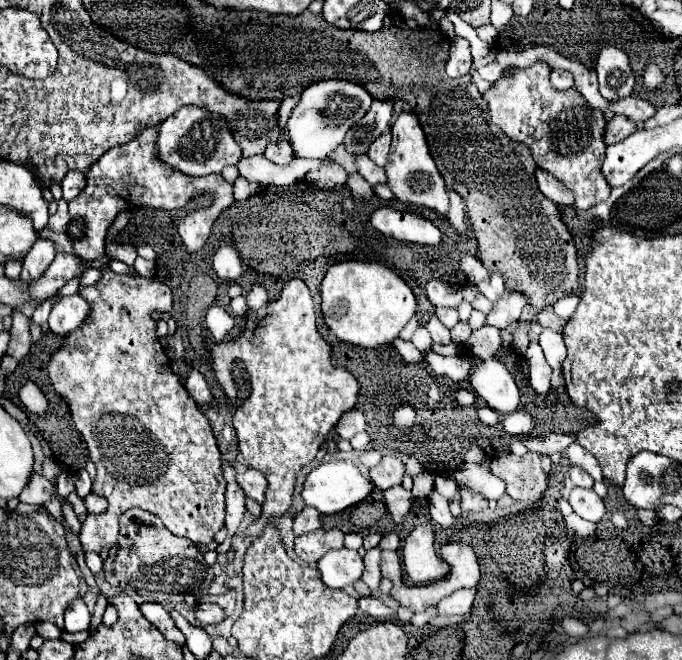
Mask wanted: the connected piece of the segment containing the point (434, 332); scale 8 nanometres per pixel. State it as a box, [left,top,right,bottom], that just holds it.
[426,316,450,344]

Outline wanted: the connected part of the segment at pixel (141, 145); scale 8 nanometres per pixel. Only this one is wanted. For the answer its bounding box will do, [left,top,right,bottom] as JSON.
[68,126,234,260]

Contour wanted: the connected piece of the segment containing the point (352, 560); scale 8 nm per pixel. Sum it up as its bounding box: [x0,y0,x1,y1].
[318,548,366,590]

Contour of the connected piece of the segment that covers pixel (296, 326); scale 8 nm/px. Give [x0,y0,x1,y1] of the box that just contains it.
[204,278,358,518]

